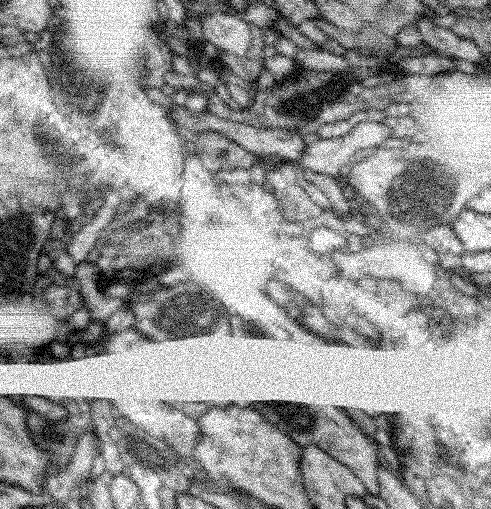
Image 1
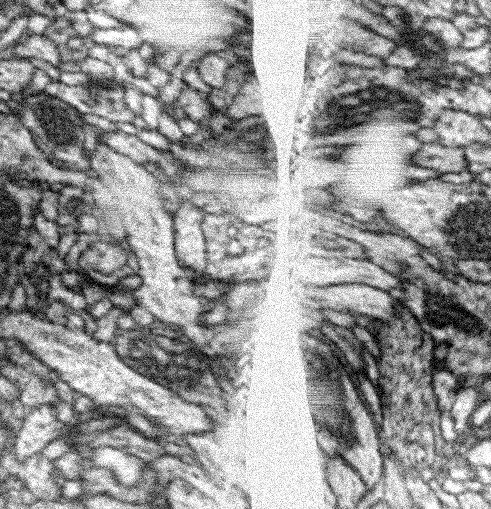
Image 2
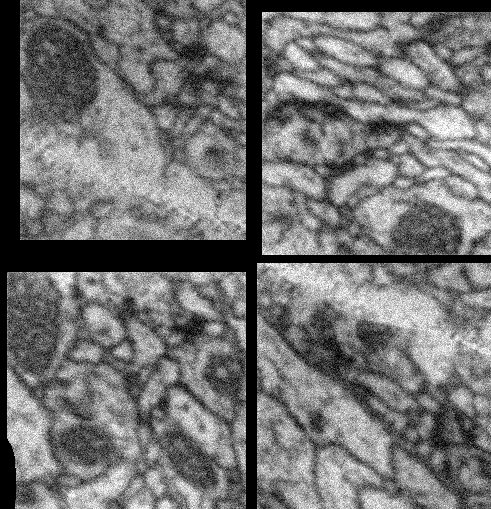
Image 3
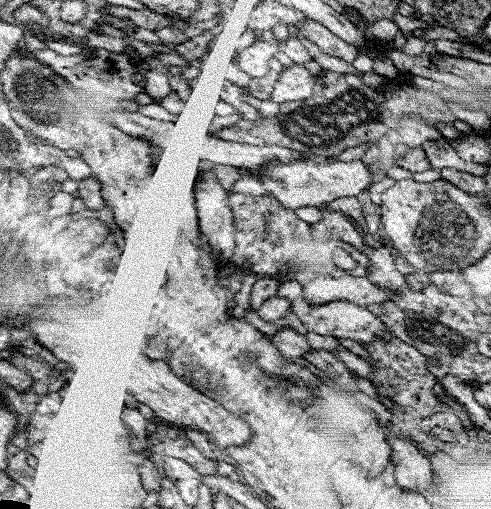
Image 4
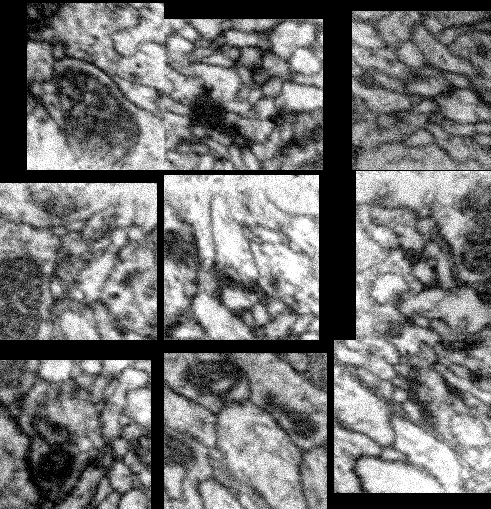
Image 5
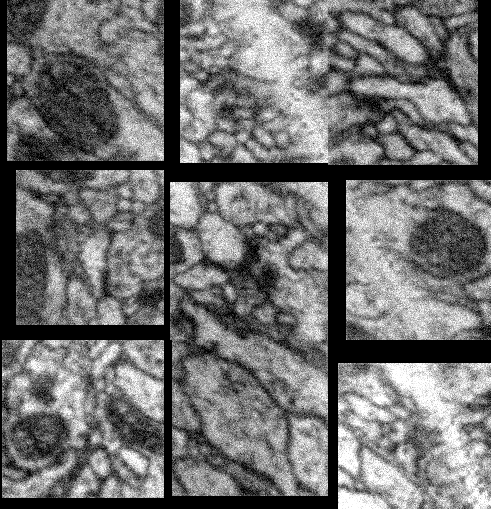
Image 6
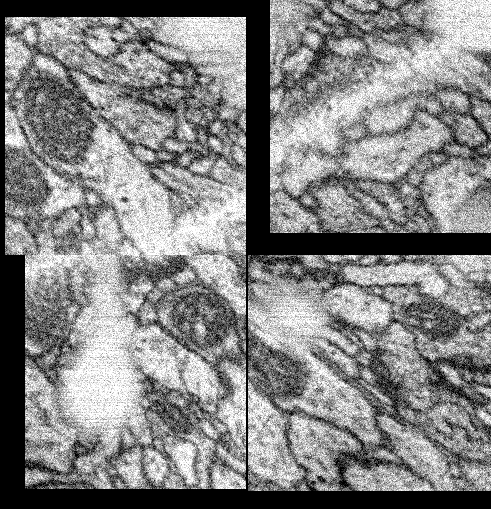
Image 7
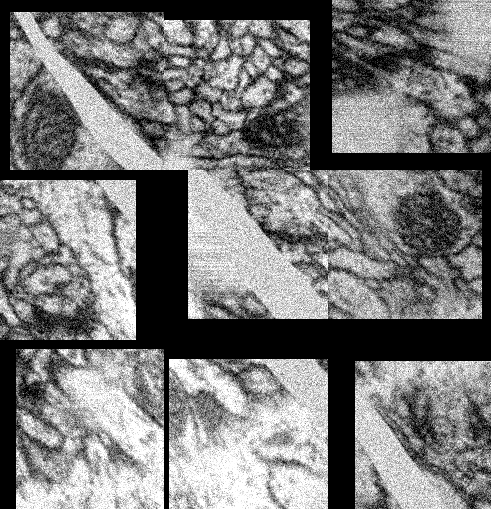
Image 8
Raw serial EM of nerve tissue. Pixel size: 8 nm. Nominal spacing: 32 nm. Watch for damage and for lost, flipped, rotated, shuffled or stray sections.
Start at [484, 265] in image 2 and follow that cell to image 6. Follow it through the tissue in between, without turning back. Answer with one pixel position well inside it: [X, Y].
[486, 289]

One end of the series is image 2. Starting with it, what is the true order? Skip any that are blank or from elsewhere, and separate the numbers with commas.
2, 4, 8, 7, 1, 5, 3, 6

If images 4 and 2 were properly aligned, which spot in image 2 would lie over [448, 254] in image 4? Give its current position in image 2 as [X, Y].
[480, 246]

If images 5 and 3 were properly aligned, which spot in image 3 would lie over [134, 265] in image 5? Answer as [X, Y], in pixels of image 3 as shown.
[116, 220]

